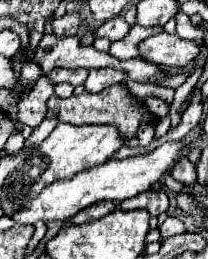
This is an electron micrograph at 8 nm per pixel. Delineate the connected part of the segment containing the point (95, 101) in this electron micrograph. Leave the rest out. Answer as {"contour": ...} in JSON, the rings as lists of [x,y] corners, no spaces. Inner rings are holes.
{"contour":[[[111,85],[107,89],[103,89],[101,93],[87,93],[83,91],[77,97],[69,97],[69,99],[61,99],[61,97],[51,97],[47,101],[47,117],[43,119],[41,125],[37,125],[33,129],[33,133],[29,135],[29,139],[25,139],[25,147],[35,147],[39,145],[43,139],[47,139],[47,133],[51,133],[55,129],[57,123],[73,123],[73,125],[115,125],[119,129],[119,133],[123,135],[125,143],[129,143],[131,139],[137,137],[137,131],[141,127],[141,123],[157,123],[157,119],[149,113],[147,107],[143,107],[143,103],[123,85]]]}

